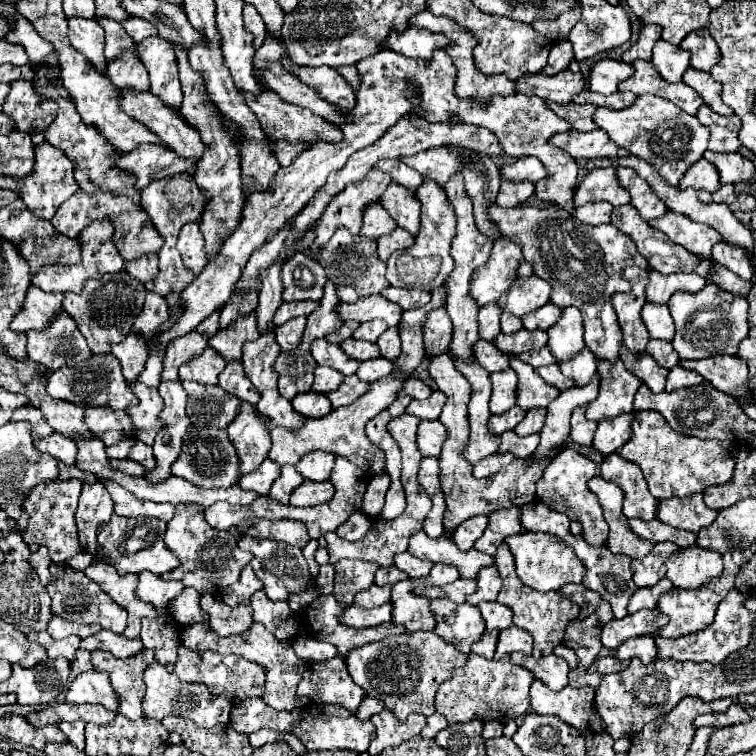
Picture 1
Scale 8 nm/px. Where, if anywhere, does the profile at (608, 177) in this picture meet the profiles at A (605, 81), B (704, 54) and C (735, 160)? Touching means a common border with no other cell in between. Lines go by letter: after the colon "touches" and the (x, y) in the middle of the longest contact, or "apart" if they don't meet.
A: apart
B: apart
C: apart

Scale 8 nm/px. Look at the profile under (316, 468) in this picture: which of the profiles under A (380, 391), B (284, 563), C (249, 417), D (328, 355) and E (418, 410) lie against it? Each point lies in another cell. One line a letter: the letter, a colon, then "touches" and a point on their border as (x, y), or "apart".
A: touches (315, 450)
B: apart
C: apart
D: apart
E: apart

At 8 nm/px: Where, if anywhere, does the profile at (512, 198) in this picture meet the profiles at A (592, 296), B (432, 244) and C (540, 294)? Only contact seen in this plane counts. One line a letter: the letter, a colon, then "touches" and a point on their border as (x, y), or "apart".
A: touches (507, 207)
B: apart
C: apart

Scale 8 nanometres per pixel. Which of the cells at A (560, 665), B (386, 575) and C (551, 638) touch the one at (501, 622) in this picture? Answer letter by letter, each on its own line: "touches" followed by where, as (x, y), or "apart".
A: apart
B: apart
C: touches (508, 608)

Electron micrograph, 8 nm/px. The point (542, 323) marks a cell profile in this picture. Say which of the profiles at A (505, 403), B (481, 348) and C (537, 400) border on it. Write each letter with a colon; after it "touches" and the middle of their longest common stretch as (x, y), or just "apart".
A: apart
B: apart
C: apart

